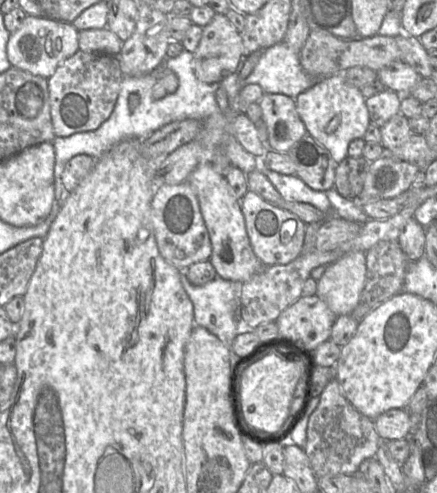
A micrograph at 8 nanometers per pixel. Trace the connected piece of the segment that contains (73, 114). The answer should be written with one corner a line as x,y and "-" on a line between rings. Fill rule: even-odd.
78,50
48,78
50,114
56,137
96,130
111,115
124,75
118,55

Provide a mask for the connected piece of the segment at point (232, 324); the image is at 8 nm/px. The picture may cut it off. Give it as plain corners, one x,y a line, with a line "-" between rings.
184,273
181,274
181,283
193,304
194,325
207,329
230,348
233,340
238,335
239,294
243,283
233,282
217,276
206,284
195,286

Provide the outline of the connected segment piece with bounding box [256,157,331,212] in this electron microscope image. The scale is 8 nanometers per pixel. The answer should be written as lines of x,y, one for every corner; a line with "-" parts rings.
257,157
256,169
269,179
285,201
307,203
322,212
331,212
331,204
324,191
311,189
296,175
282,175
269,170
263,163
263,157

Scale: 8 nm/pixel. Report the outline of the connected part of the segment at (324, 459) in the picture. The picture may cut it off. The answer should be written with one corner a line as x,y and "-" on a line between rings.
332,379
319,396
319,404
309,417
304,451
317,477
353,475
361,463
373,459
380,439
374,421
357,411
344,396
336,379

